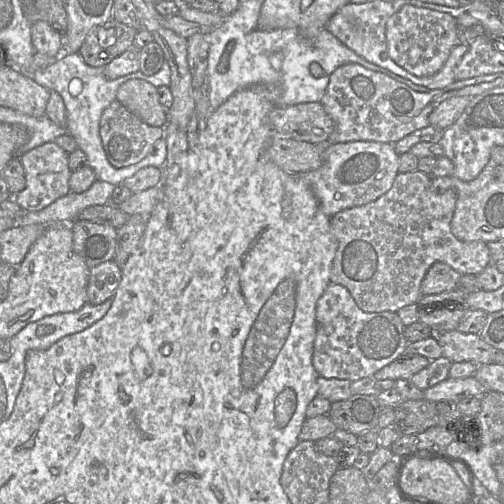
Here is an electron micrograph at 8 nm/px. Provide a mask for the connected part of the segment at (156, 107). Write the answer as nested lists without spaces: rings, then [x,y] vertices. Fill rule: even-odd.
[[[143,79],[123,83],[117,92],[118,101],[151,126],[166,127],[168,110],[159,99],[158,88]]]

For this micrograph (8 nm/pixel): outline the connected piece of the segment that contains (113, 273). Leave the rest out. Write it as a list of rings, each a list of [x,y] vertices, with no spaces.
[[[114,259],[91,267],[87,284],[87,302],[98,305],[109,297],[114,297],[121,278],[122,268]]]

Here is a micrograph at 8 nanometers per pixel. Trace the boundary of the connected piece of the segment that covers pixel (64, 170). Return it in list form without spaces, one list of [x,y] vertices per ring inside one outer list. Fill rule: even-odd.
[[[55,142],[44,143],[21,155],[20,160],[26,181],[25,188],[17,195],[9,195],[8,199],[16,202],[23,211],[38,211],[68,194],[70,192],[69,179],[72,173],[68,165],[68,156],[69,153]]]

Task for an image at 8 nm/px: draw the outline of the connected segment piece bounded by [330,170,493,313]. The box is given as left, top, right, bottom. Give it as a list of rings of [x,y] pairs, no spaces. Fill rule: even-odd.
[[[416,170],[407,173],[399,173],[393,182],[391,189],[385,194],[383,194],[382,196],[380,196],[375,201],[372,201],[362,206],[353,207],[338,212],[331,218],[331,231],[335,235],[338,241],[338,248],[331,268],[330,282],[334,284],[340,284],[346,287],[351,293],[351,296],[355,300],[357,306],[361,310],[369,313],[379,313],[384,311],[397,312],[404,306],[416,303],[422,296],[421,294],[422,280],[428,269],[436,262],[443,262],[449,265],[450,267],[458,271],[461,275],[479,274],[489,264],[493,263],[493,259],[491,257],[486,242],[482,240],[462,241],[456,238],[451,232],[451,220],[454,214],[456,201],[457,201],[457,193],[455,190],[448,189],[443,194],[435,193],[432,189],[431,177],[419,170]]]

